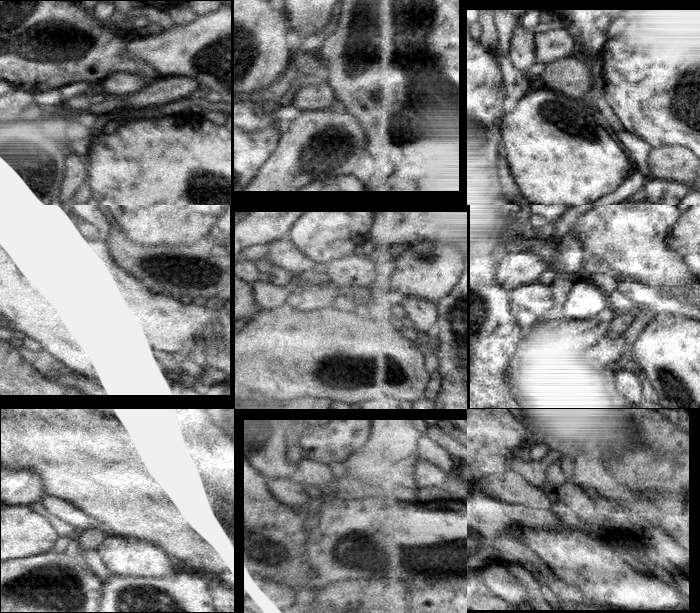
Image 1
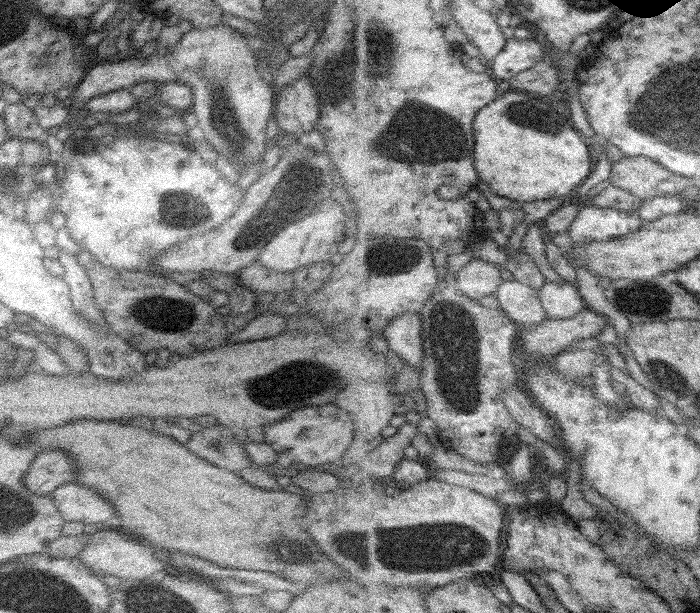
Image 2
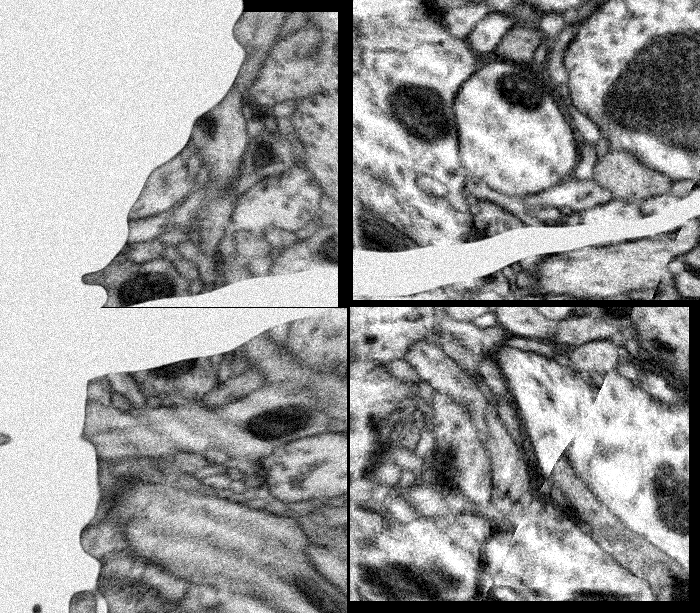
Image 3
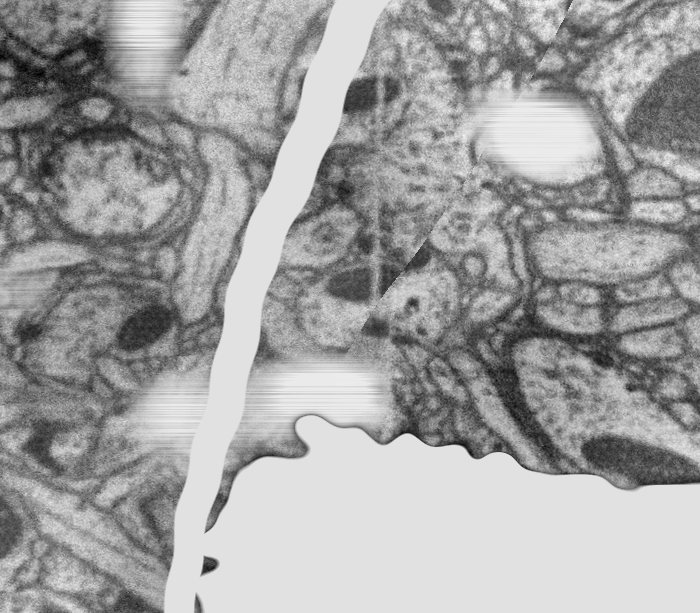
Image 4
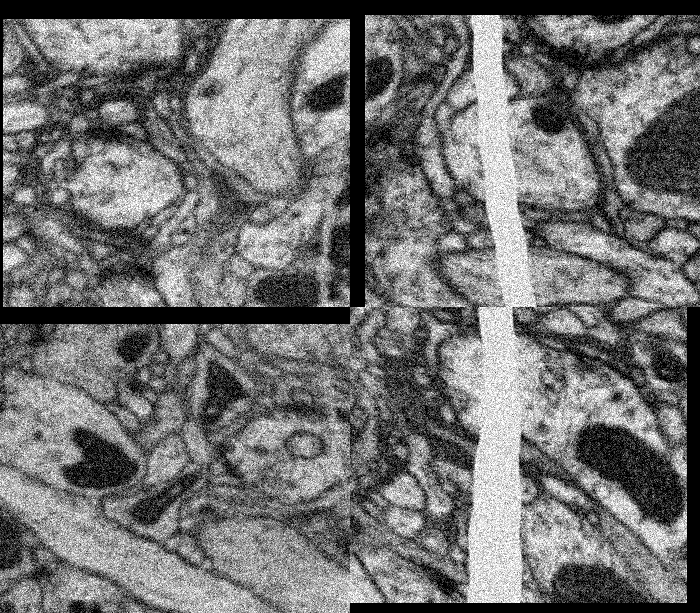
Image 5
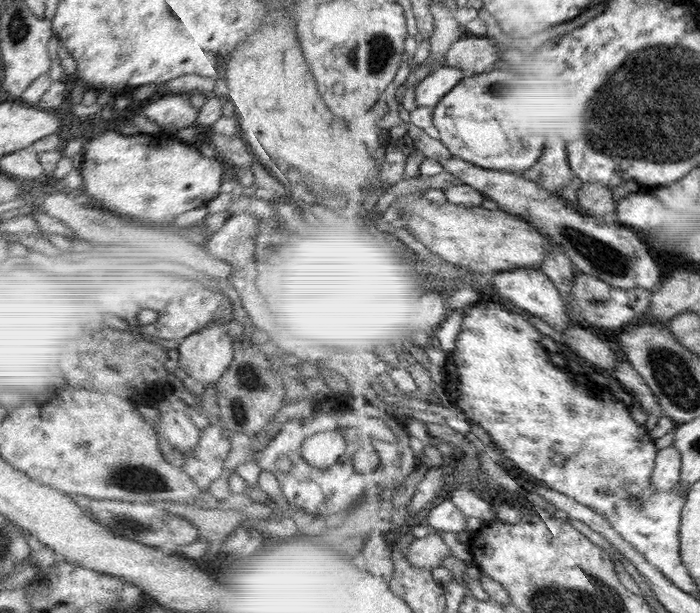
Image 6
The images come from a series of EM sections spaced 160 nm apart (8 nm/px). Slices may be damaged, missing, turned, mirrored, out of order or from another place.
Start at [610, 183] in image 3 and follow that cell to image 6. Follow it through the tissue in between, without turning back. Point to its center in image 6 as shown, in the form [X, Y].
[598, 200]

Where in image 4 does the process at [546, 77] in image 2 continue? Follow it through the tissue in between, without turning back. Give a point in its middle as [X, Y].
[549, 60]

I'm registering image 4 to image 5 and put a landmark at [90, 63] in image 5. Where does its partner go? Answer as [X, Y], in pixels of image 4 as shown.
[69, 57]

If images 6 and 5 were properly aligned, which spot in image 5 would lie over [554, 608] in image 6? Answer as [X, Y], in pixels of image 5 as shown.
[567, 586]

